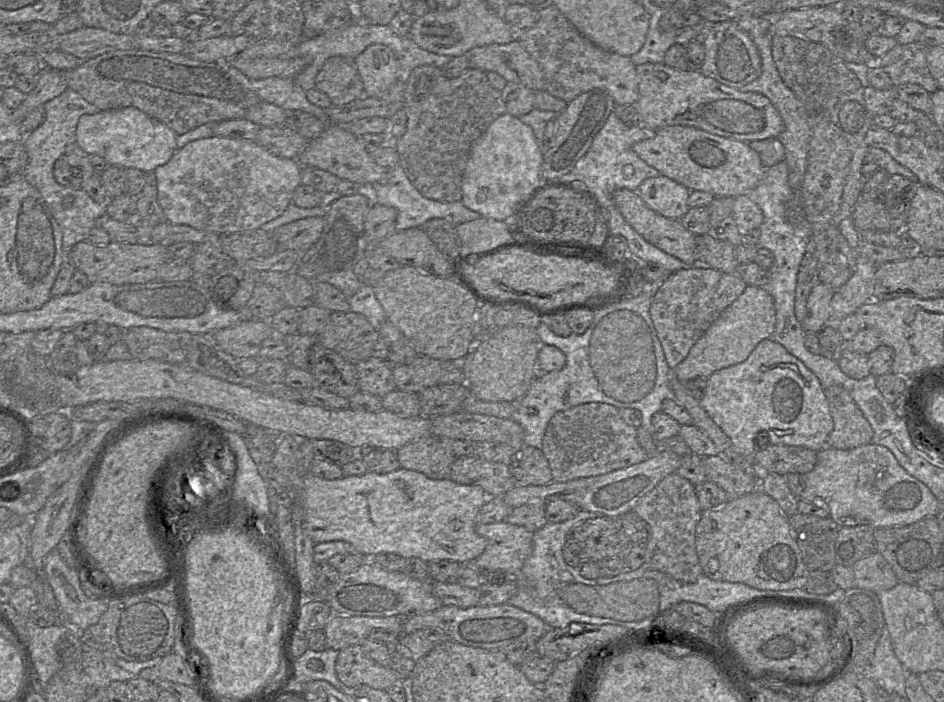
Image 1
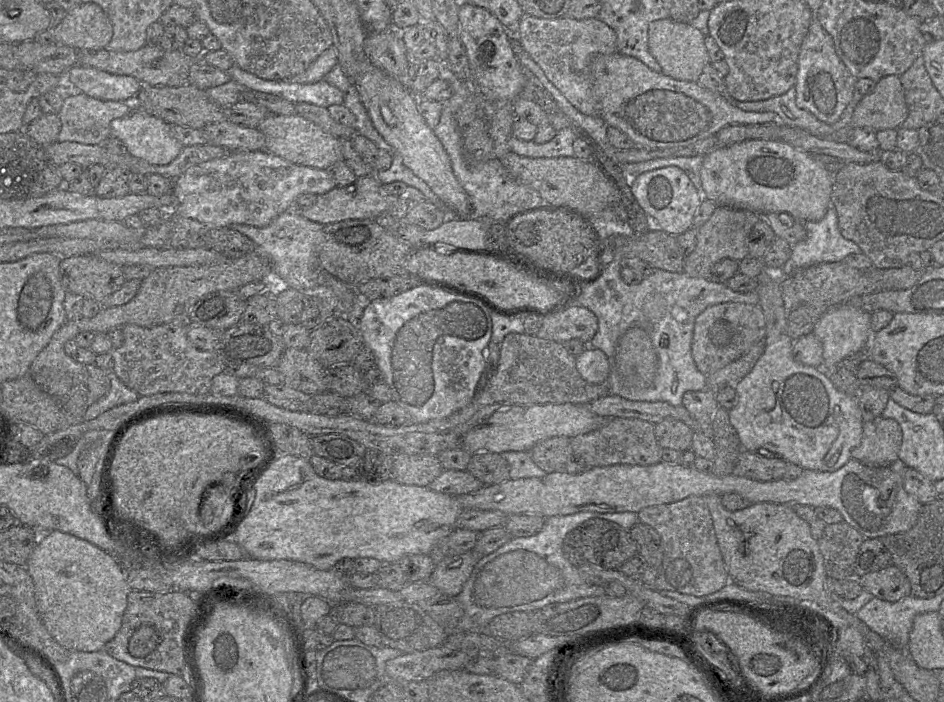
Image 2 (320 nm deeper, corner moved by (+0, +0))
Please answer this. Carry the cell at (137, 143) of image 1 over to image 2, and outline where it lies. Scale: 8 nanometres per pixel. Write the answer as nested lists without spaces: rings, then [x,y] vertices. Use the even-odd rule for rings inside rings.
[[[138,107],[110,124],[111,137],[123,142],[131,156],[153,165],[169,164],[183,149],[183,145],[172,135],[170,128],[162,119]]]

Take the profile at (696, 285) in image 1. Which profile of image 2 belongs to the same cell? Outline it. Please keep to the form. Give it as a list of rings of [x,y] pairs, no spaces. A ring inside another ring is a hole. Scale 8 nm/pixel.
[[[722,303],[706,308],[695,320],[691,351],[694,362],[705,375],[726,366],[753,345],[764,342],[766,320],[759,305]]]

